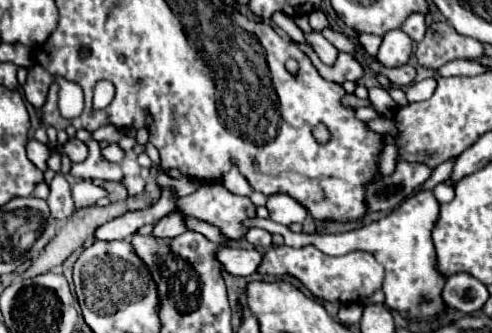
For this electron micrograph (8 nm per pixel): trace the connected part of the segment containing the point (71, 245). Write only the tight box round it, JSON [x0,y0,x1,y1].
[27,180,161,276]

